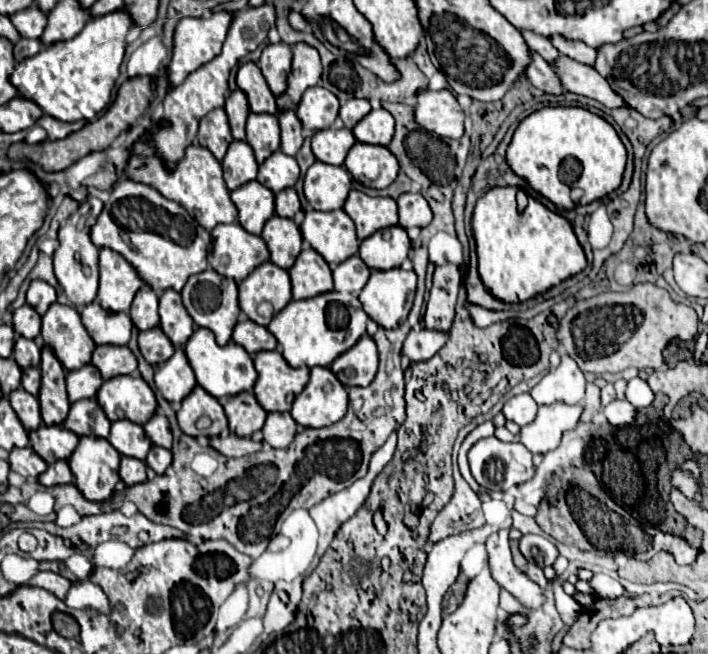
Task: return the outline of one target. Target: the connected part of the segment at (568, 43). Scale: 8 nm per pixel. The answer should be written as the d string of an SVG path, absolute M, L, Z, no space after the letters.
M553 35L549 41L551 41L551 45L553 45L559 53L563 53L563 55L567 55L567 57L579 61L579 63L585 63L585 65L593 65L593 63L595 63L597 51L595 51L593 47L587 47L585 43L571 41L571 39L563 39L561 35Z

